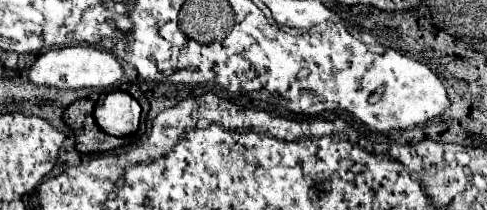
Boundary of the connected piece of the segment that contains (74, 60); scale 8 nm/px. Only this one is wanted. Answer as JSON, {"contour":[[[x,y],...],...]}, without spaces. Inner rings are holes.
{"contour":[[[66,47],[42,53],[28,71],[28,77],[34,85],[56,87],[56,89],[102,89],[108,91],[116,81],[122,79],[122,67],[116,57],[108,51],[96,47]]]}

